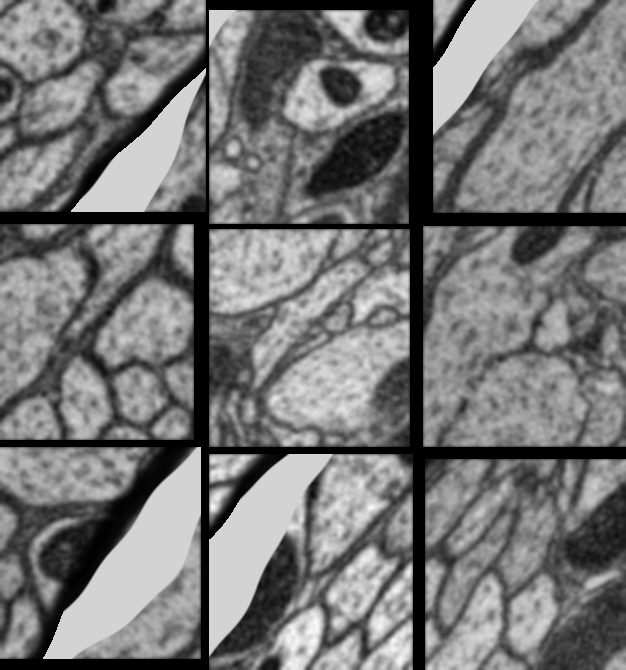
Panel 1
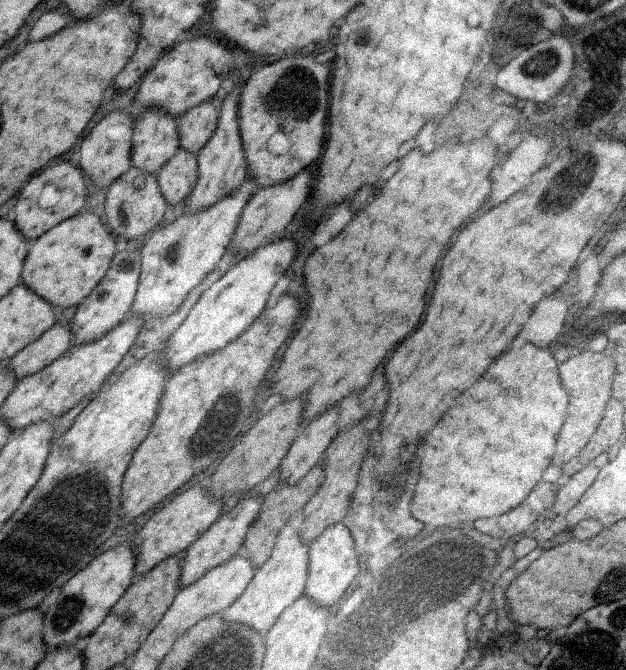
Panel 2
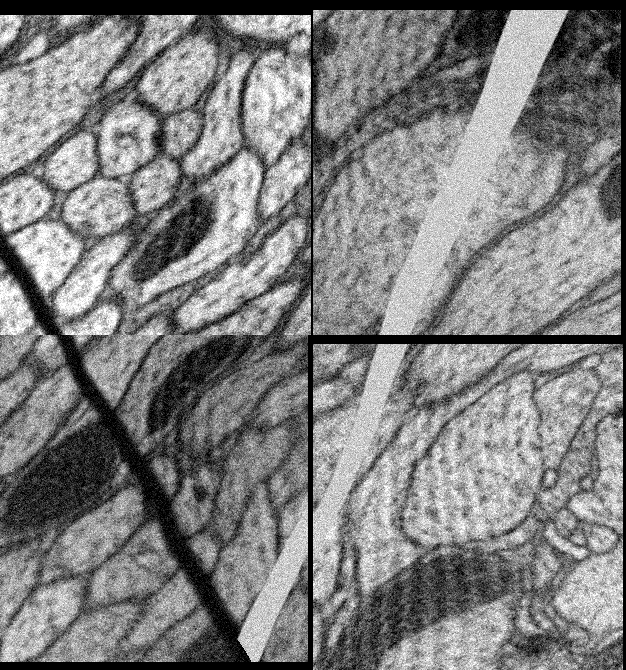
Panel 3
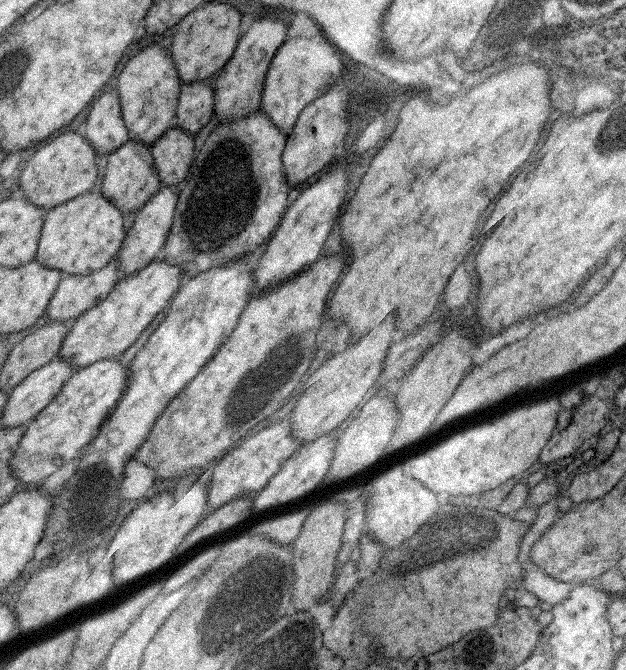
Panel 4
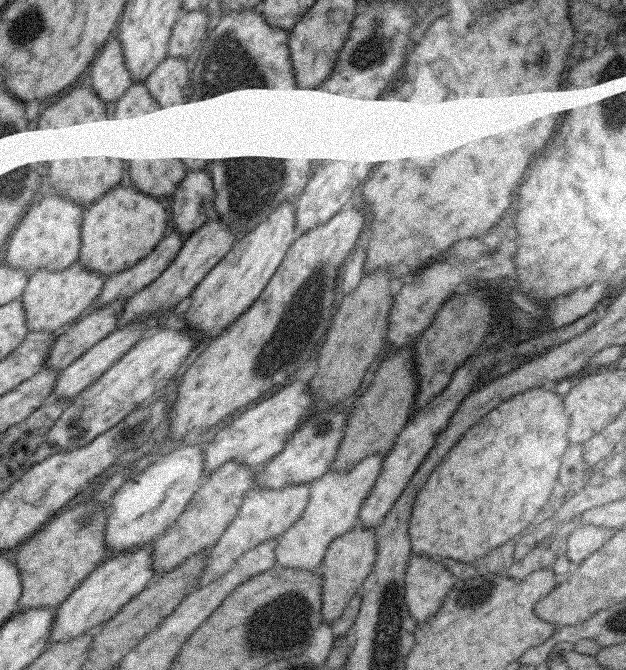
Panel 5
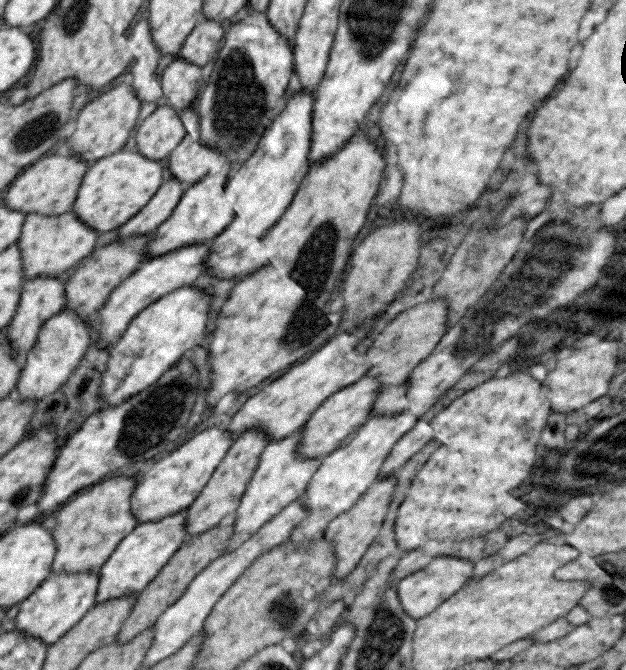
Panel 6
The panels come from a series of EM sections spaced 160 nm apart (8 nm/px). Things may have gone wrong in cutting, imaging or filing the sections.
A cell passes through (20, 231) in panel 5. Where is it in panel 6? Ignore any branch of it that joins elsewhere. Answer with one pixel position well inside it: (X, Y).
(47, 186)

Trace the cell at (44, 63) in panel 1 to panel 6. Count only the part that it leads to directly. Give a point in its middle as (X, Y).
(115, 188)

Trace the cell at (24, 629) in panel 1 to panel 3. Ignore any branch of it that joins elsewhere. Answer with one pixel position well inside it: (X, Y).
(220, 140)

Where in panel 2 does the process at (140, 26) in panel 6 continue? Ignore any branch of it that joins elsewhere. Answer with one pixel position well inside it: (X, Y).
(105, 155)

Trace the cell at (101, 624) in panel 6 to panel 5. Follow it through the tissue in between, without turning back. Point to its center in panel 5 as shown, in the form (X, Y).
(58, 665)

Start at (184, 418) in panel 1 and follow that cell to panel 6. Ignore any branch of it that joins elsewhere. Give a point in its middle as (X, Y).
(179, 83)

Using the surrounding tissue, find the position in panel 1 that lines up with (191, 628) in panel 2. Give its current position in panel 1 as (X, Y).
(399, 652)

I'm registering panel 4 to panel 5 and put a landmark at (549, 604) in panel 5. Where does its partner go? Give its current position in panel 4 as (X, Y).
(549, 545)

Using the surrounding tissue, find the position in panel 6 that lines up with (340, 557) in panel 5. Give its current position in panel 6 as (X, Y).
(332, 550)

